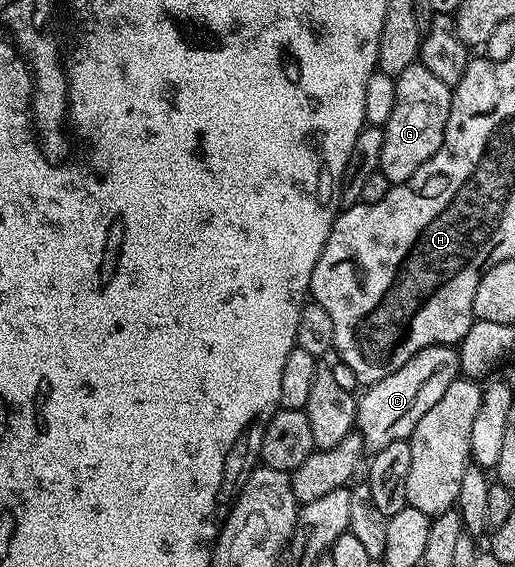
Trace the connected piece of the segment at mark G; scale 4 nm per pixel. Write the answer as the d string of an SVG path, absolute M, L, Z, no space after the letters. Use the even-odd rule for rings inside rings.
M420 62L407 66L407 70L395 79L395 110L391 110L391 118L387 118L383 126L385 133L379 169L389 179L390 185L407 182L407 178L411 178L411 174L415 174L415 170L419 170L419 166L439 150L453 101L450 85L439 82L439 78L435 78L435 74Z

